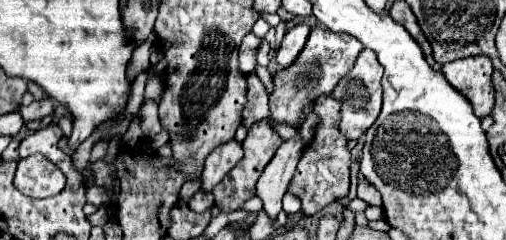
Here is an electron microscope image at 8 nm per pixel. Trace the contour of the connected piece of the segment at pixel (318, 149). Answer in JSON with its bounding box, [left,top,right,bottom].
[290,94,352,212]

